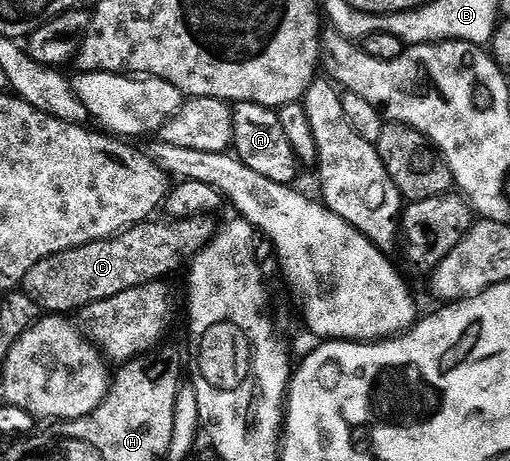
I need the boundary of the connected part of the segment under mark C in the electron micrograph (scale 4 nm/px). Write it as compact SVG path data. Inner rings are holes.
M198 214L177 219L173 224L166 220L139 222L137 226L131 226L113 238L73 246L71 250L40 260L40 264L28 272L21 289L32 296L32 300L36 300L43 311L54 316L69 315L69 310L81 311L82 307L91 306L94 302L121 299L121 294L137 286L146 288L162 280L165 274L172 273L181 262L189 263L214 238L216 225L213 220L206 214Z

